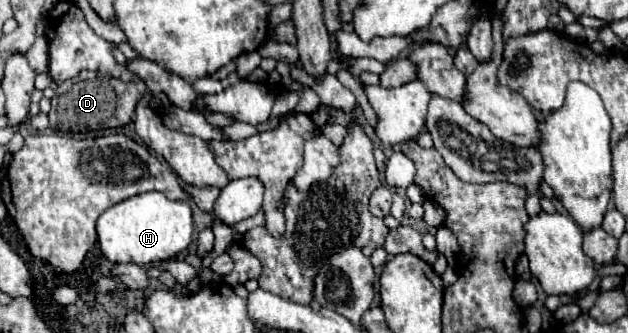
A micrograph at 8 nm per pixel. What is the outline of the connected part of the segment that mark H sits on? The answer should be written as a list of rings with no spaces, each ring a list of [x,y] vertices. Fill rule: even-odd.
[[[143,192],[107,208],[97,220],[99,248],[107,260],[151,264],[165,262],[193,242],[191,207],[185,200],[169,200],[159,192]]]

